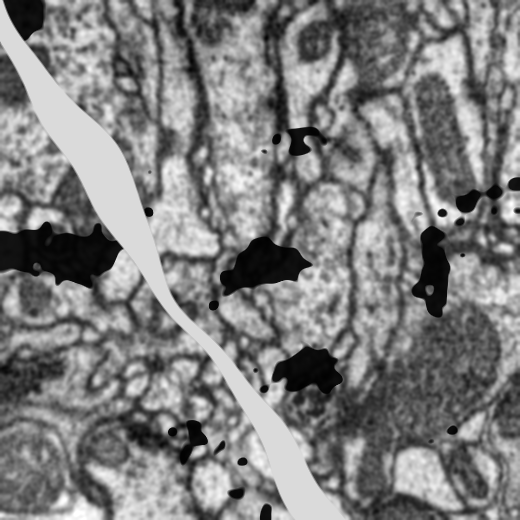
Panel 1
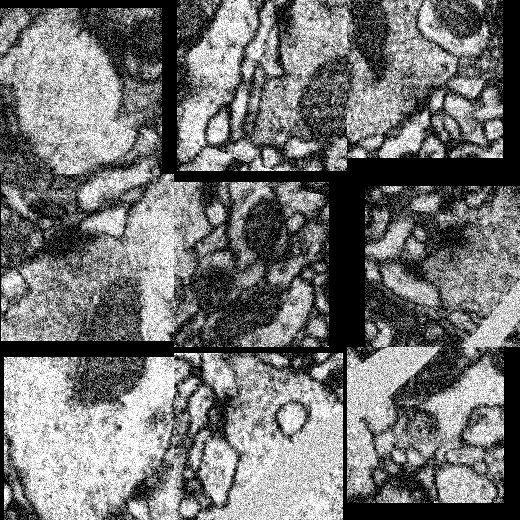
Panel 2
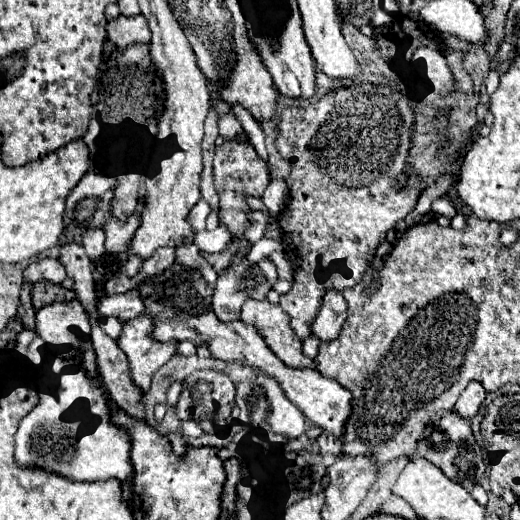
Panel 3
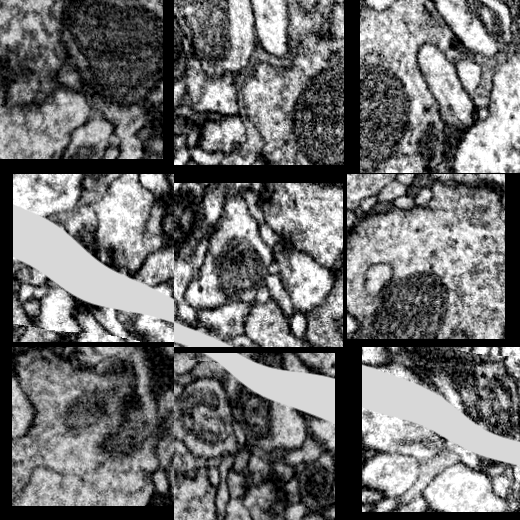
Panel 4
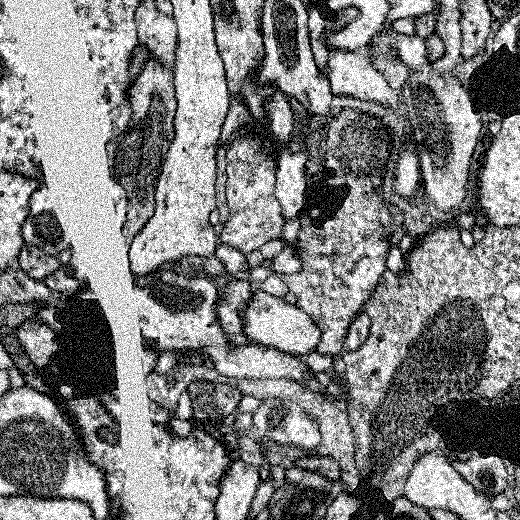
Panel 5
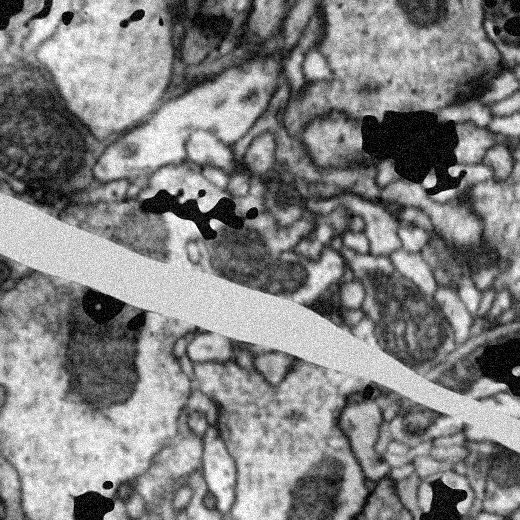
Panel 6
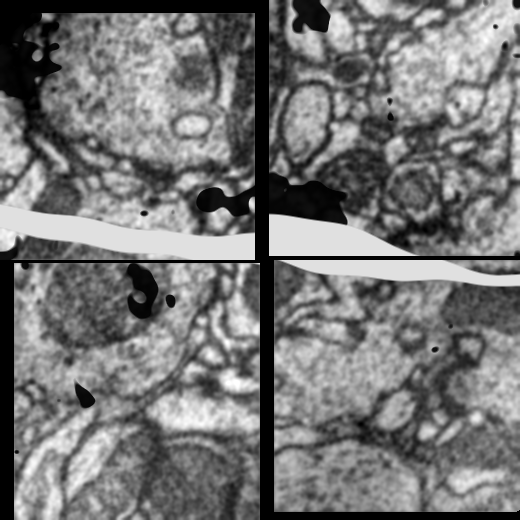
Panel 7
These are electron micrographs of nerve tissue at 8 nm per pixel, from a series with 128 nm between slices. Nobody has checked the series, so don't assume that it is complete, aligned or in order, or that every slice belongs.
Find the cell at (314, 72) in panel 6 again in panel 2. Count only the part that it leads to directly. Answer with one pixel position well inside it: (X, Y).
(263, 51)

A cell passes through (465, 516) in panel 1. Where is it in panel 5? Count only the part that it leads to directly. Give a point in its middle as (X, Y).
(445, 519)

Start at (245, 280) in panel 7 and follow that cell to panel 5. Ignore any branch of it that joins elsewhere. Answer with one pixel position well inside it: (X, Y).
(236, 294)

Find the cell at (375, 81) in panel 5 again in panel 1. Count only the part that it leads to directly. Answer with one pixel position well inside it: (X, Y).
(383, 109)

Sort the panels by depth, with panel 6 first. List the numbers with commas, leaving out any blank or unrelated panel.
6, 2, 7, 4, 3, 5, 1

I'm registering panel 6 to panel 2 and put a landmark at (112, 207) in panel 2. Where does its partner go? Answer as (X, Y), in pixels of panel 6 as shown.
(113, 197)

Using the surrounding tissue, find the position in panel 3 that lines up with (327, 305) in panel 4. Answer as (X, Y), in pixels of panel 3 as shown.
(343, 310)

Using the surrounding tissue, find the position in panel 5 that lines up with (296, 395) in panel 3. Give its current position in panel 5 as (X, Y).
(322, 390)

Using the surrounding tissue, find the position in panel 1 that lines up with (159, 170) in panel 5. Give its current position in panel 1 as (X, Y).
(152, 164)

